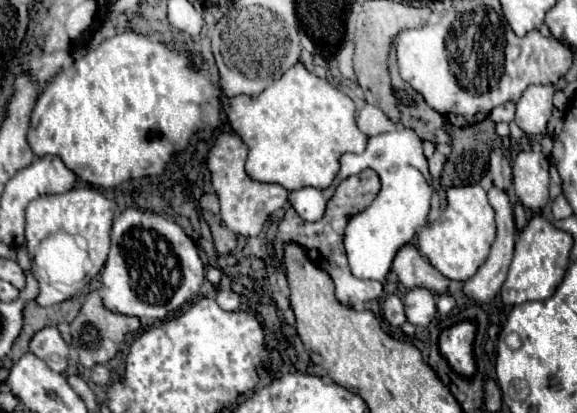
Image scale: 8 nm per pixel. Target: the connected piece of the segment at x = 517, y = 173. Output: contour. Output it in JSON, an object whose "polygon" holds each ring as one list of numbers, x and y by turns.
{"polygon":[[534,151,518,153,512,165,514,193,534,213,540,213,548,203,548,167,546,155]]}

